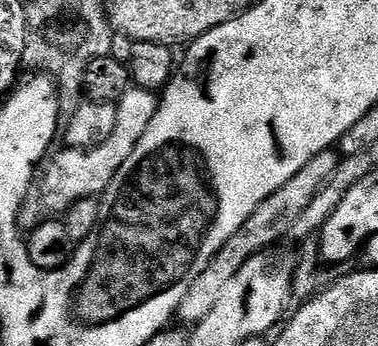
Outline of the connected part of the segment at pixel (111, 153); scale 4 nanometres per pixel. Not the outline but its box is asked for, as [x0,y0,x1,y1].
[40,85,159,213]

